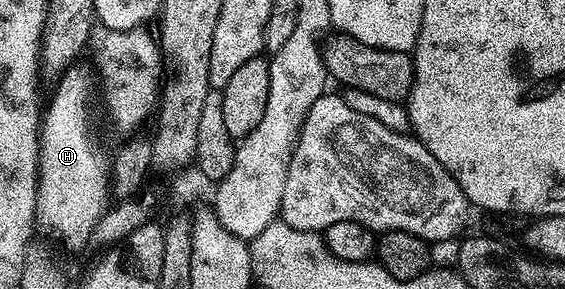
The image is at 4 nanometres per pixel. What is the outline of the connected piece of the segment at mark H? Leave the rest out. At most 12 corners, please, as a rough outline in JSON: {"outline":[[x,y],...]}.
{"outline":[[94,68],[61,73],[39,125],[35,223],[78,250],[112,192]]}

